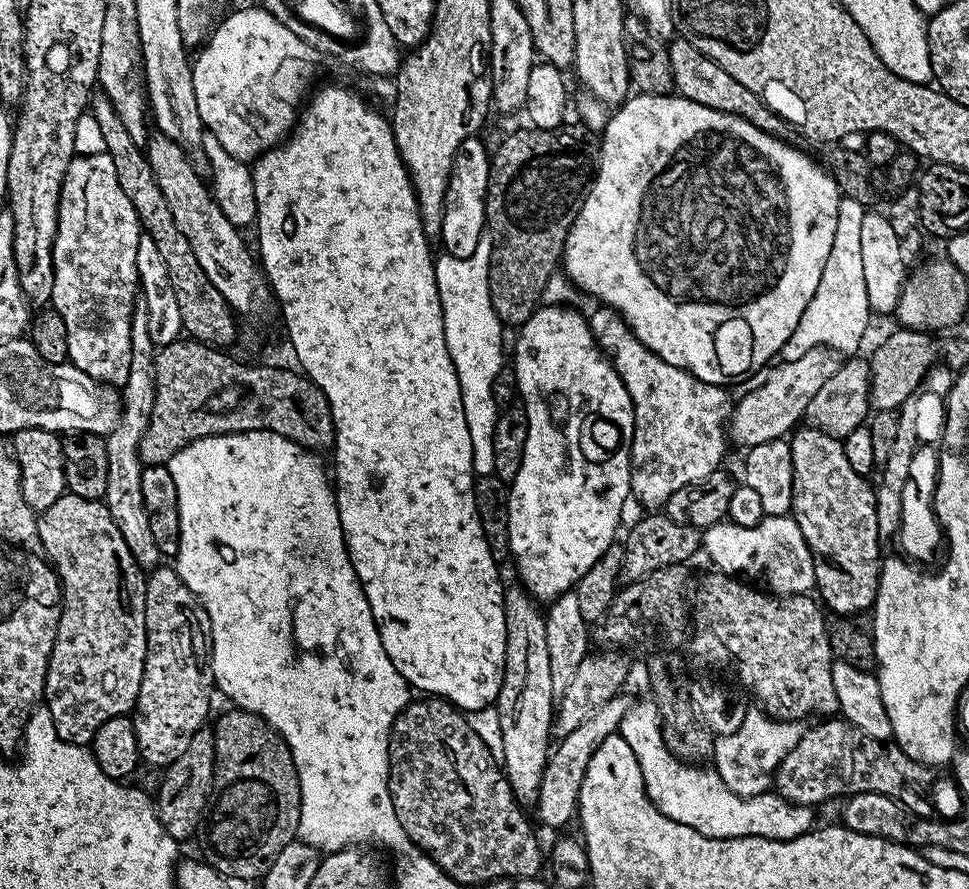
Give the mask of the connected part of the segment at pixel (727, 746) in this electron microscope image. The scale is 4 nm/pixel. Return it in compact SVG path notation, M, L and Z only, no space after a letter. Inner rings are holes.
M763 710L744 712L736 731L717 735L710 748L710 760L722 782L734 794L745 798L759 798L773 787L776 767L798 746L806 731L803 723L778 720Z

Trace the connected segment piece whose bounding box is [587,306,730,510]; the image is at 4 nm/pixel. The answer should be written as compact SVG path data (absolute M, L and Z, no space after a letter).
M597 307L593 316L587 317L588 328L597 347L612 361L612 366L632 399L634 406L634 434L632 435L632 491L645 504L645 509L660 510L667 505L670 494L674 490L682 490L682 486L697 484L702 478L717 471L721 467L720 459L724 456L724 440L726 444L726 428L720 423L730 416L730 400L719 384L707 384L683 372L678 366L670 366L658 354L654 354L628 329L619 312L610 307Z

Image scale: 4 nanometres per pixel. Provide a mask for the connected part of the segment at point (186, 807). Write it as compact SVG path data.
M199 728L190 738L190 746L185 752L164 769L164 781L154 797L156 813L170 838L184 842L201 831L202 821L212 795L212 775L216 769L216 740L212 728Z

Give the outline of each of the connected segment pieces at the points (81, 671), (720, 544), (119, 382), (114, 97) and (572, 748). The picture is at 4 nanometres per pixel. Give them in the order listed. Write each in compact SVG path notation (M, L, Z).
M71 494L62 495L58 498L58 502L54 502L54 506L50 506L44 512L39 513L36 525L40 535L40 547L45 557L50 561L62 589L60 621L58 622L58 630L56 631L50 662L46 670L46 682L44 683L42 700L50 710L50 718L54 718L54 730L58 734L58 738L62 738L71 744L87 745L91 741L93 734L98 730L98 726L102 726L102 722L106 722L115 716L131 713L136 707L136 699L140 693L140 683L142 682L144 663L146 662L146 650L148 649L146 586L144 585L146 576L134 562L134 558L130 554L130 546L126 546L126 542L122 542L122 534L114 522L114 518L110 518L110 510L99 500L87 500L81 496Z
M764 516L756 526L732 524L723 520L701 535L701 547L725 576L741 578L778 598L807 595L815 589L816 575L812 552L795 517Z
M107 152L94 154L93 156L76 156L70 162L66 170L64 185L60 187L60 219L56 226L56 237L52 247L52 266L54 268L54 290L52 291L51 307L58 314L62 314L62 322L66 322L66 334L68 335L68 360L82 374L100 381L101 384L122 386L130 374L130 358L132 347L130 346L130 322L132 321L132 308L138 303L138 242L142 235L140 219L126 194L122 194L122 186L118 186L118 170Z
M119 8L112 12L102 26L102 54L98 54L99 91L114 106L115 113L122 120L122 126L133 134L140 134L146 124L146 85L142 79L141 69L138 67L138 53L140 39L136 33L135 19L128 18L125 9Z
M618 694L614 698L610 698L610 702L598 706L598 710L594 710L594 714L590 714L590 718L586 718L582 722L582 726L578 726L578 730L570 730L570 734L566 734L557 743L560 745L557 748L555 745L551 749L546 762L546 770L542 774L538 798L534 805L537 818L546 827L560 828L563 824L570 823L571 820L573 823L580 803L582 778L586 774L586 766L590 764L594 750L598 750L598 746L602 746L602 742L606 742L606 738L617 735L622 718L626 718L626 714L634 706L634 700L624 695Z

